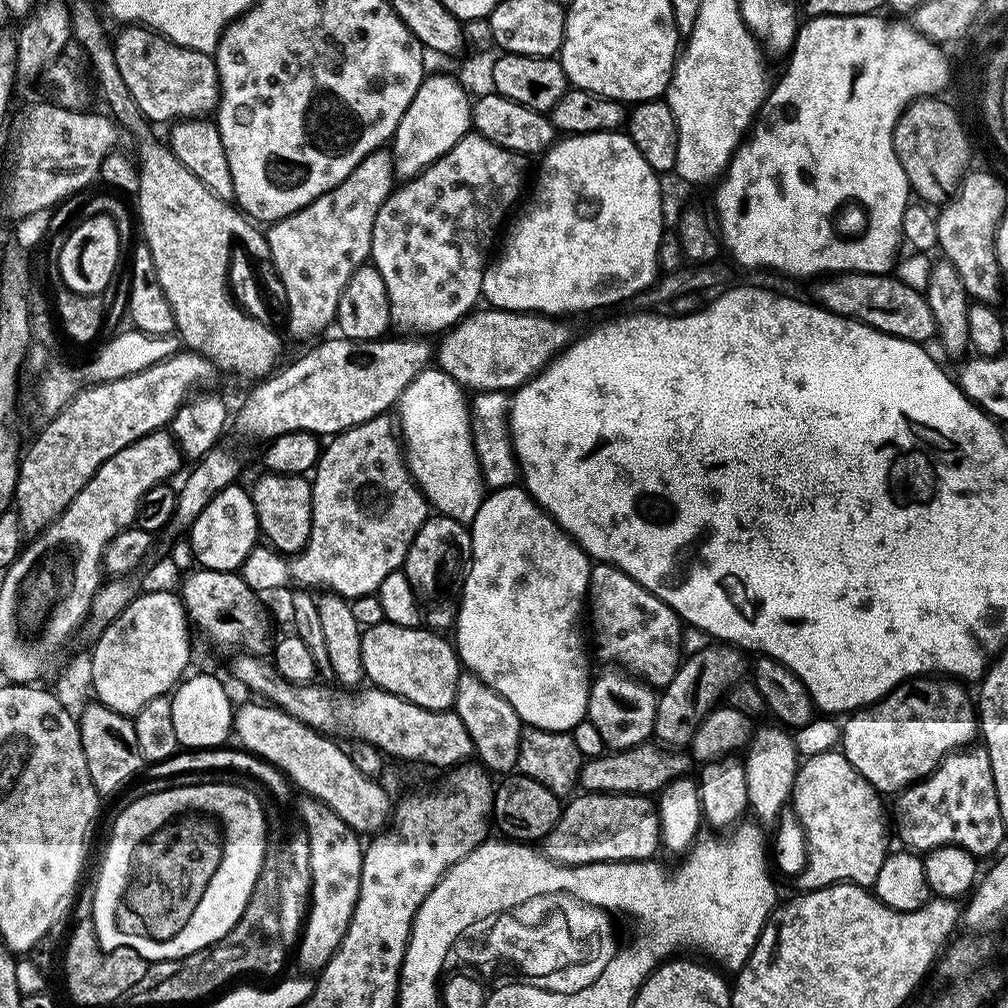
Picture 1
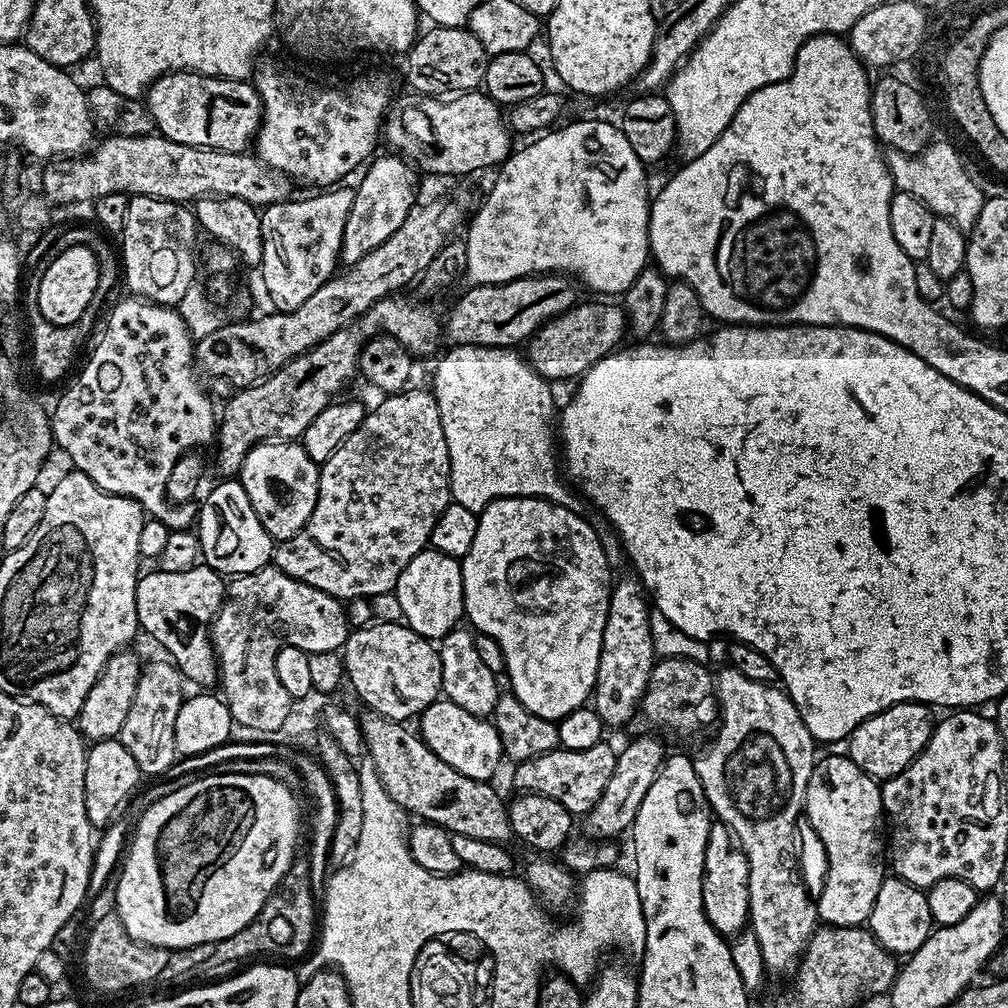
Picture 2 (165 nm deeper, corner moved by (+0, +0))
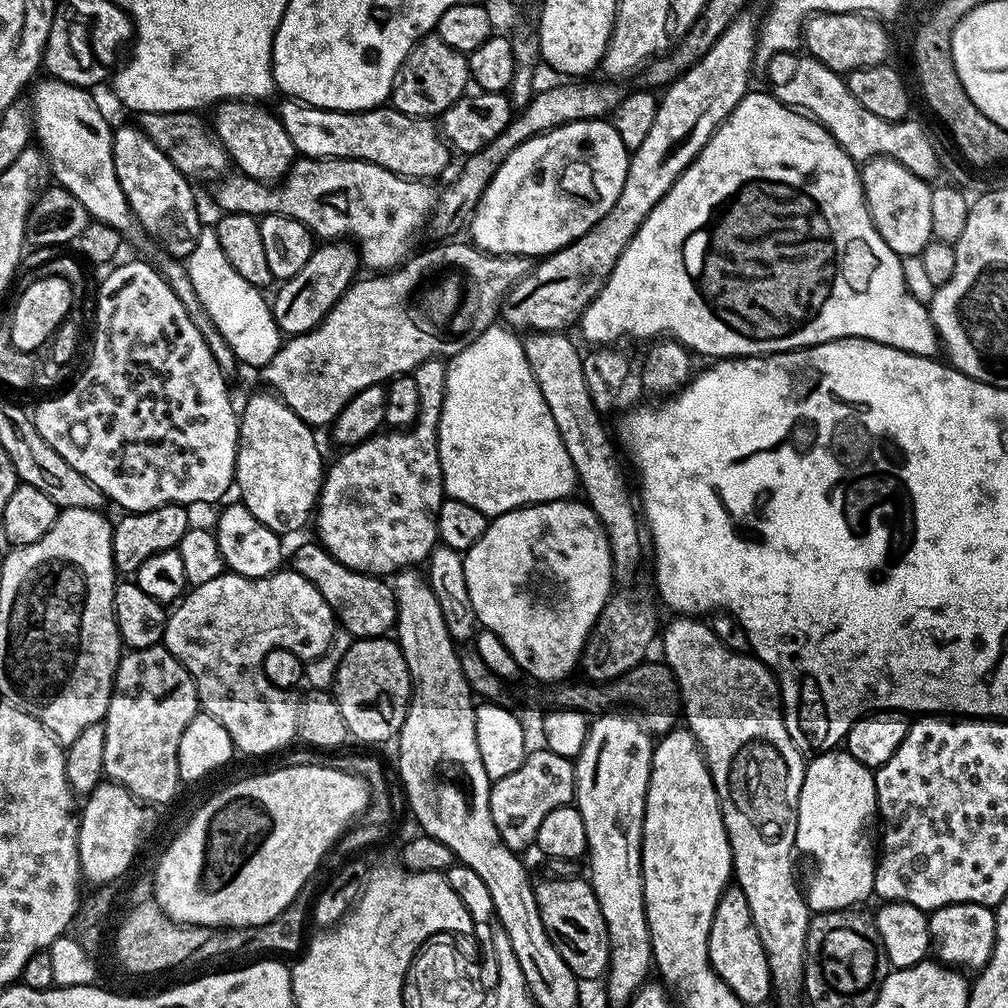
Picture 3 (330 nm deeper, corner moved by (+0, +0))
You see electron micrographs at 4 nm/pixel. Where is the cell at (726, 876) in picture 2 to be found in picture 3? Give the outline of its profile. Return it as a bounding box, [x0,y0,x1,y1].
[708,886,773,1005]

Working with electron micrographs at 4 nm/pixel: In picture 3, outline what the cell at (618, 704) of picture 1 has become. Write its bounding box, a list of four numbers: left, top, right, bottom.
[523,332,642,573]

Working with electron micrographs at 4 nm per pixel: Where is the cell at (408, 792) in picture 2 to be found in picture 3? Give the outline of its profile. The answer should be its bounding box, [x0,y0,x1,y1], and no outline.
[534,876,609,980]

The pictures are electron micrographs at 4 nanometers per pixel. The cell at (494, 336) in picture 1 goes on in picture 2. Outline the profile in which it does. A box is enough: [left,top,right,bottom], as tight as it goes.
[526,302,627,381]

